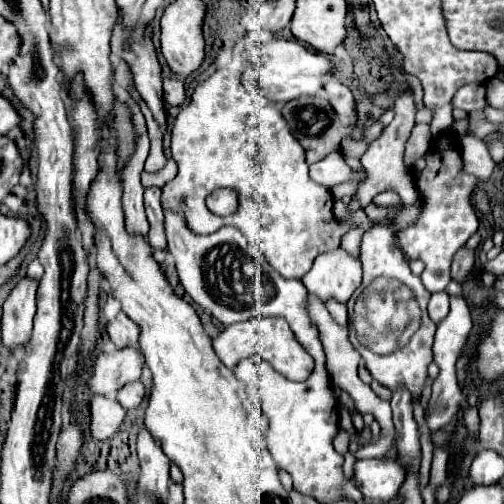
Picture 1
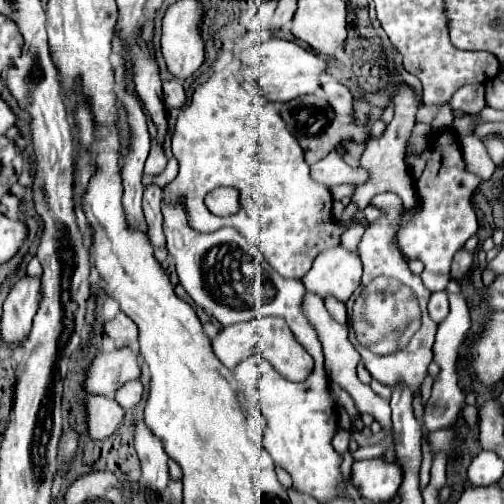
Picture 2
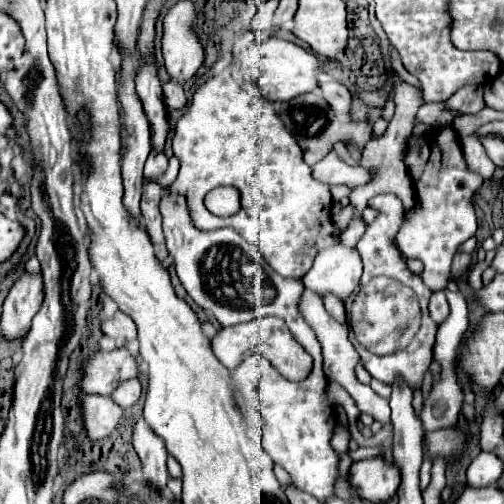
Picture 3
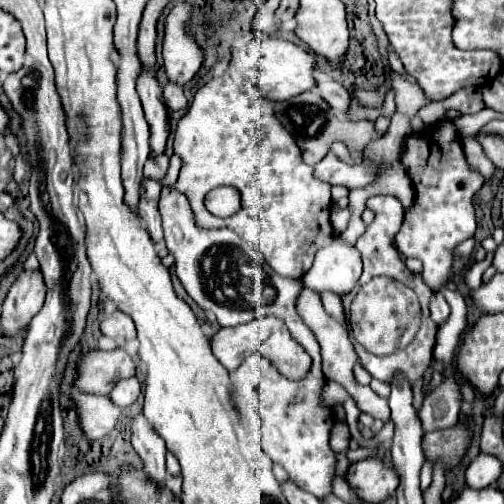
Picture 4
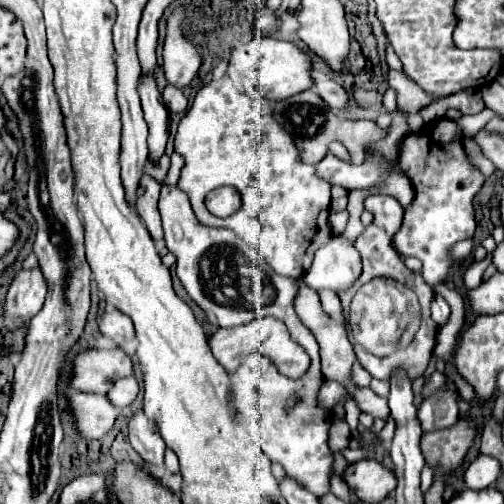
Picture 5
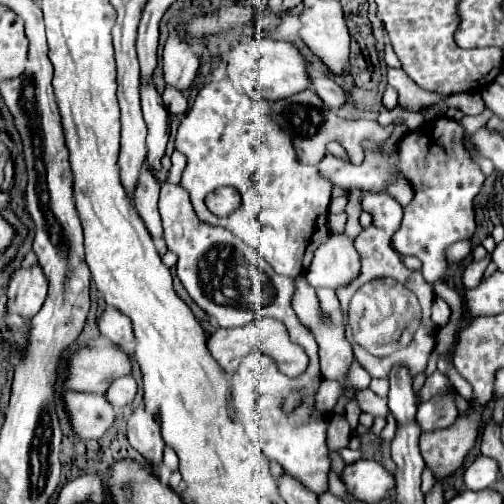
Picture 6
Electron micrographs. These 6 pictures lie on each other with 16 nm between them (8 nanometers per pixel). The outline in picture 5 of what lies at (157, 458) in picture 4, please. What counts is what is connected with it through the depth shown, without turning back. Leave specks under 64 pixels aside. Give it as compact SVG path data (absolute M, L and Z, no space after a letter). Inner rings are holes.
M140 408L128 422L128 436L132 448L146 460L146 470L156 476L158 480L162 478L162 468L164 468L164 440L160 438L160 432L156 430L156 424L144 416L144 408Z

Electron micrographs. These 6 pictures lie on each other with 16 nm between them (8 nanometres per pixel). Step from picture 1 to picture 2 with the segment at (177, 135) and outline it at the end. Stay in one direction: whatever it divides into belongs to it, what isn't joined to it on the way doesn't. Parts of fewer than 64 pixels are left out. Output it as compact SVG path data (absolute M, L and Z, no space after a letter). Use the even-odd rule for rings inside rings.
M238 58L220 74L214 74L200 84L192 96L192 102L182 108L172 136L172 152L180 162L180 172L176 180L164 188L164 192L168 198L182 196L186 200L188 218L196 230L212 232L222 226L232 226L248 240L248 244L262 250L264 258L276 272L286 278L302 278L312 268L318 252L336 246L346 228L336 226L332 220L330 188L312 180L310 166L304 162L304 152L296 138L288 132L276 104L264 96L250 96L244 88L240 88L234 78L236 70ZM218 186L232 186L240 192L240 210L234 216L220 218L210 214L204 206L204 196Z

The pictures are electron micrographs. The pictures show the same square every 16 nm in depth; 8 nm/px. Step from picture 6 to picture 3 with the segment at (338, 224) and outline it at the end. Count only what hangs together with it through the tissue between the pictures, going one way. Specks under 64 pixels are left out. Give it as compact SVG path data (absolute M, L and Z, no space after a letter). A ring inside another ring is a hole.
M348 205L340 213L332 214L331 220L338 229L343 231L347 228L353 212L354 208Z

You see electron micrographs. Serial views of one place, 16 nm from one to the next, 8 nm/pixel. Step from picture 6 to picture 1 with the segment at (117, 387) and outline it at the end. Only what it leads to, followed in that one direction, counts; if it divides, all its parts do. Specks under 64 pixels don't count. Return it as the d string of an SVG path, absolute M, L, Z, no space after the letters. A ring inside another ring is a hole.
M130 382L124 388L118 390L116 400L120 402L120 406L124 408L136 408L144 398L144 384L142 382Z

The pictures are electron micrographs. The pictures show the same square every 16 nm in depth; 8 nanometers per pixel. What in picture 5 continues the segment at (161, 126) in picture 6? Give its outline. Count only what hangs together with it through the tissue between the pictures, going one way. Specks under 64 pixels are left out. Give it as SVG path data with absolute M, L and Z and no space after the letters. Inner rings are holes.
M148 76L148 80L140 78L142 110L148 124L148 162L152 162L154 166L158 166L158 160L164 154L168 142L168 110L164 108L160 96L162 94L158 92L152 76Z

